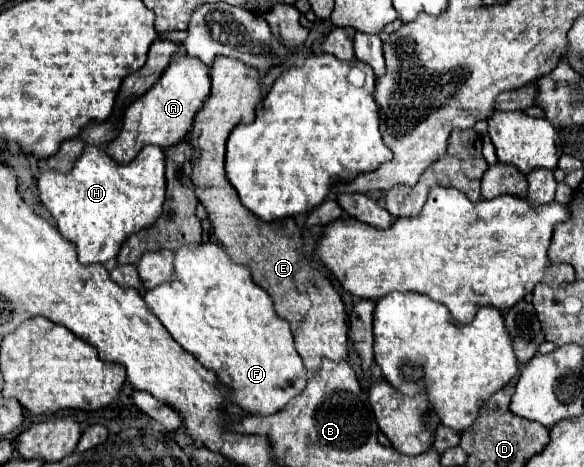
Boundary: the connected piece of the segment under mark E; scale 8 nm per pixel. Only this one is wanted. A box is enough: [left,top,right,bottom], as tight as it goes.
[192,57,348,373]

